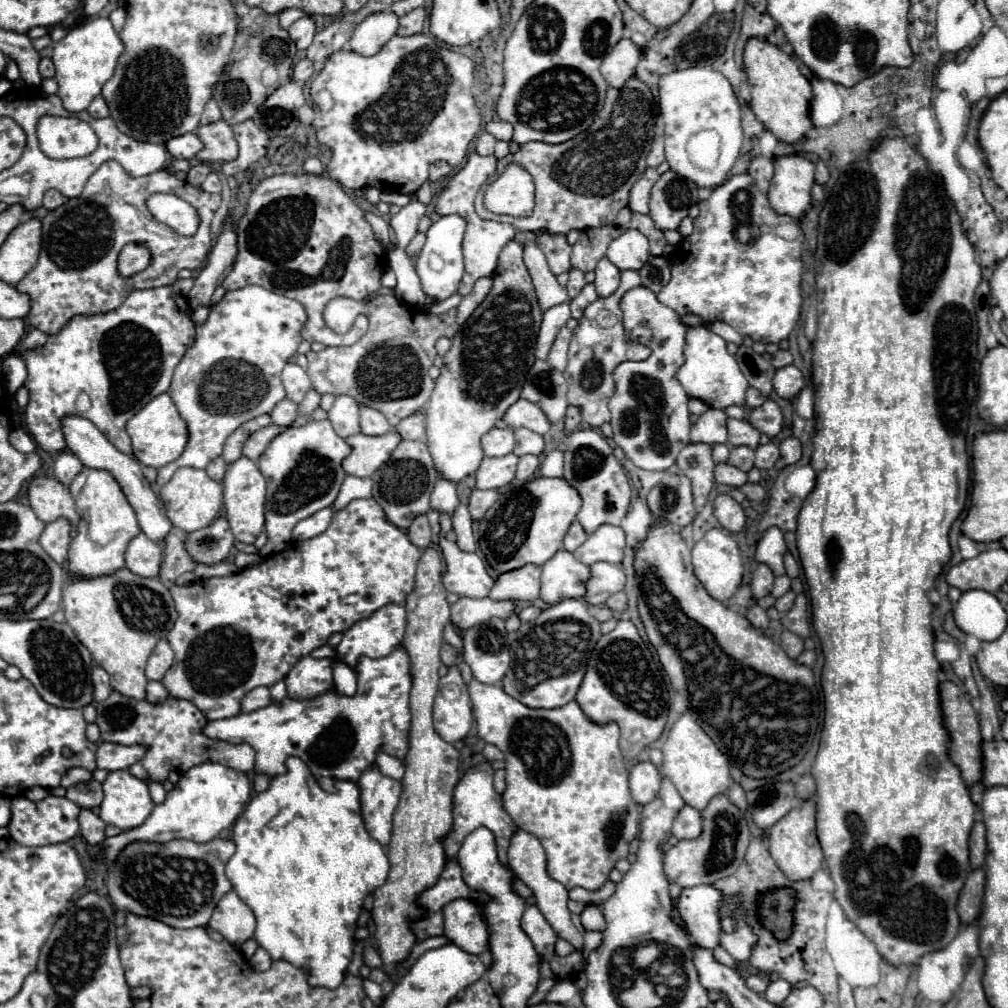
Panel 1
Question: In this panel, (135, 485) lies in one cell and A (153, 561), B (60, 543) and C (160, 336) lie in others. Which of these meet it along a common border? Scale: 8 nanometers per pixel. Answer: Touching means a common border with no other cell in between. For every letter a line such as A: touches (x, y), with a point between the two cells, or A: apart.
A: touches (152, 539)
B: apart
C: touches (108, 439)

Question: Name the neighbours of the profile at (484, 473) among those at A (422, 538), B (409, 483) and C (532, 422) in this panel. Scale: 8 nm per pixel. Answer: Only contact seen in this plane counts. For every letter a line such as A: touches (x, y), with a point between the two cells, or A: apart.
A: apart
B: apart
C: apart

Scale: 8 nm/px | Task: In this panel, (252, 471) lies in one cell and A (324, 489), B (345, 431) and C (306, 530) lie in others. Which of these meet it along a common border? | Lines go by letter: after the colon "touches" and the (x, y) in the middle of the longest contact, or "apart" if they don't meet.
A: touches (265, 494)
B: apart
C: apart

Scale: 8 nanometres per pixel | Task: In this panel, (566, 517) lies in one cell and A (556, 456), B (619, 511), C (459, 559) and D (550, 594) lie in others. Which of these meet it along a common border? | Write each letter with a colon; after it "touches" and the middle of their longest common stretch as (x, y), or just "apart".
A: touches (549, 477)
B: touches (578, 495)
C: touches (486, 565)
D: touches (552, 557)

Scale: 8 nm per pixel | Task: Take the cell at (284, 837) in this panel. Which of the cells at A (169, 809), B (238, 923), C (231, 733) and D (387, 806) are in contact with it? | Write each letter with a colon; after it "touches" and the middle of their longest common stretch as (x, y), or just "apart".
A: touches (242, 811)
B: touches (248, 907)
C: touches (312, 774)
D: touches (364, 822)

